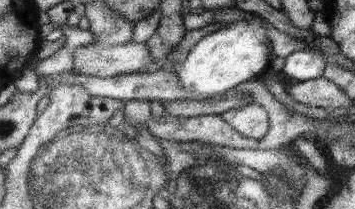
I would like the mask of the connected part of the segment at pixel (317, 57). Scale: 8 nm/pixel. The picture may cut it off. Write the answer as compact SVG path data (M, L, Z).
M298 49L284 58L280 71L294 81L304 81L322 76L325 65L326 60L320 53L312 49Z

